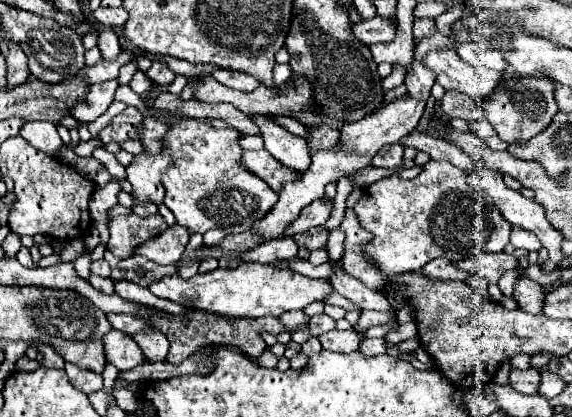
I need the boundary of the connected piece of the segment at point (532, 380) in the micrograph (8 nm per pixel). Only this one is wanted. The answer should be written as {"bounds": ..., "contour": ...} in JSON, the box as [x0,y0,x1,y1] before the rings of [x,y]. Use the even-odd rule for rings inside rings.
{"bounds":[509,369,539,393],"contour":[[[511,369],[509,373],[509,385],[513,389],[517,389],[519,393],[535,393],[537,385],[539,385],[539,371],[537,369],[527,369],[527,371],[519,371],[519,369]]]}

